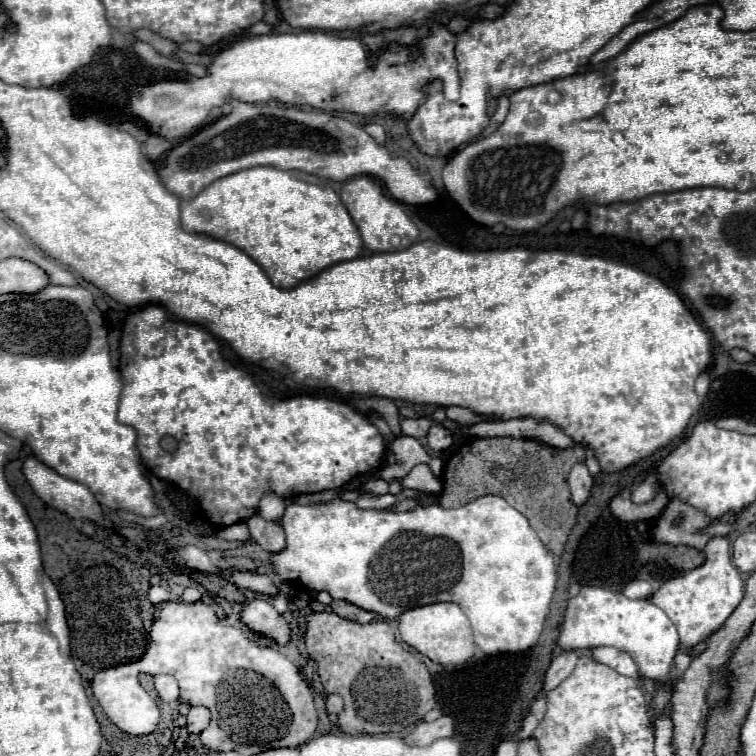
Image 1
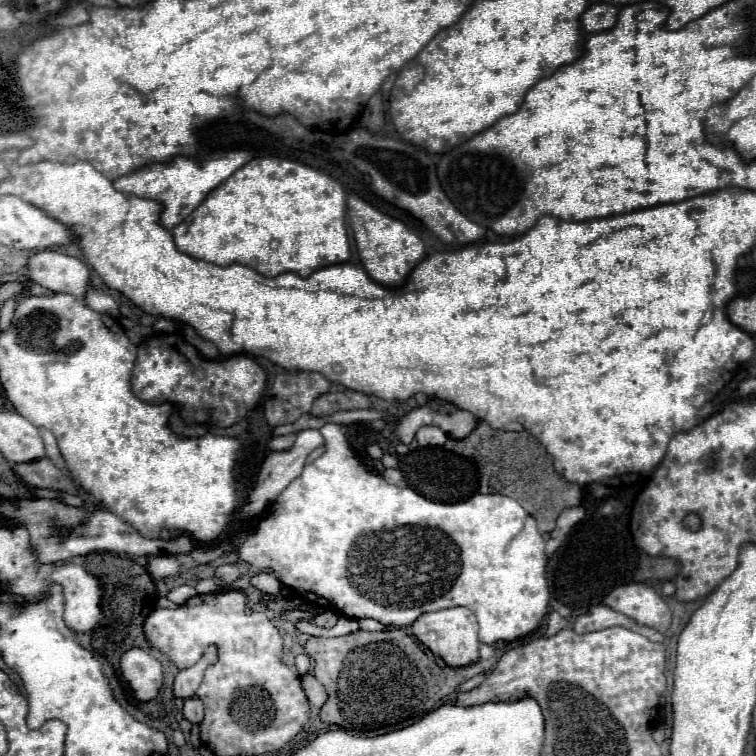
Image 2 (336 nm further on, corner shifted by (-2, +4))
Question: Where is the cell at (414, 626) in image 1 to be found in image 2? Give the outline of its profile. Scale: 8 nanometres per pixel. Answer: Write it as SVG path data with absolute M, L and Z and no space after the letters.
M446 608L438 612L428 612L420 616L412 624L414 636L432 650L432 654L440 656L448 666L468 666L478 660L478 624L476 616L468 608Z

